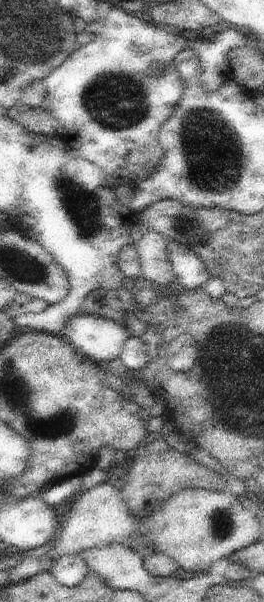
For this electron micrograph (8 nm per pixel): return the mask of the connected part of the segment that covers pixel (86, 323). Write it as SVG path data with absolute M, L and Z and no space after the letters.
M83 311L71 315L69 323L63 327L63 335L77 353L83 353L83 357L97 365L107 365L111 359L119 359L125 341L131 337L125 323Z

